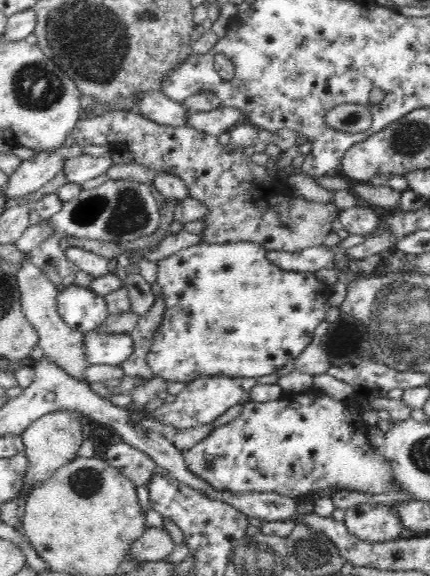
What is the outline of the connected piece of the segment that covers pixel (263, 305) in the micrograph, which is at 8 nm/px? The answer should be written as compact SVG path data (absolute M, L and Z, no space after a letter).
M235 241L225 244L199 243L182 248L179 252L171 254L167 258L158 260L156 281L160 286L160 292L165 300L166 309L164 318L153 334L153 344L146 354L146 361L152 370L153 376L167 382L188 383L197 376L207 374L237 375L243 378L259 378L266 374L276 373L281 366L285 366L289 360L296 359L307 348L313 338L315 328L325 321L331 288L319 281L315 272L289 272L279 269L275 264L267 261L267 249L259 243L249 241Z

